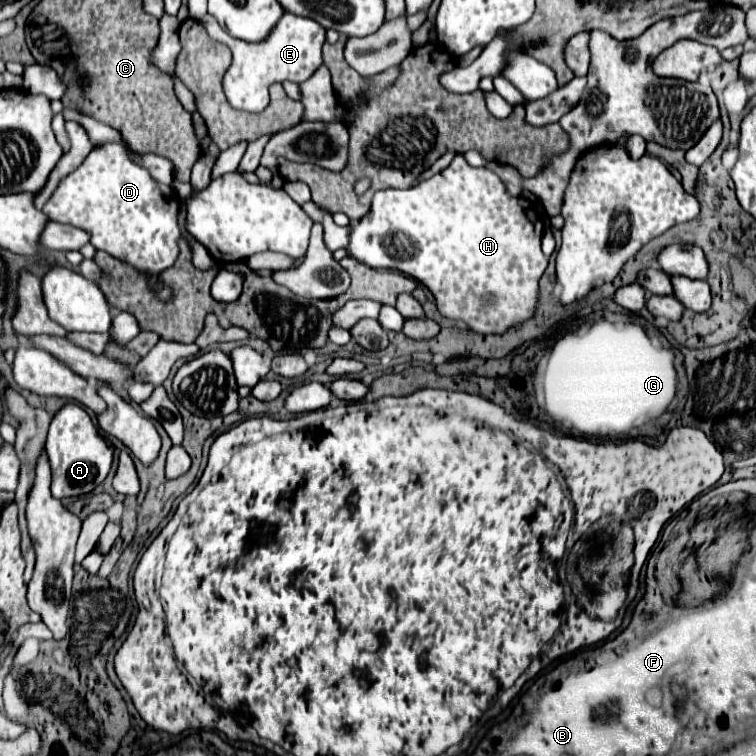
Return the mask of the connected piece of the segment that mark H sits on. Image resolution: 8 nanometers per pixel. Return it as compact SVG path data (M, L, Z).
M457 154L443 172L425 182L407 190L375 192L371 210L361 220L351 222L349 252L355 260L371 268L399 270L425 284L445 318L463 320L479 334L503 334L511 326L535 316L539 278L547 268L547 258L541 252L541 236L543 222L527 198L513 198L491 170L473 168Z

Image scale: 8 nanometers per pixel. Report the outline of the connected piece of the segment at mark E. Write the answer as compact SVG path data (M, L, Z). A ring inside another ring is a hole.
M285 12L275 28L269 32L269 36L261 42L245 42L229 36L219 28L219 24L215 24L215 18L209 14L201 20L201 24L207 28L213 40L223 42L233 52L233 62L223 76L223 92L229 106L235 110L261 112L269 102L267 88L273 82L291 80L299 84L307 80L315 72L315 68L319 68L319 64L323 64L321 46L325 44L325 28L311 18Z

